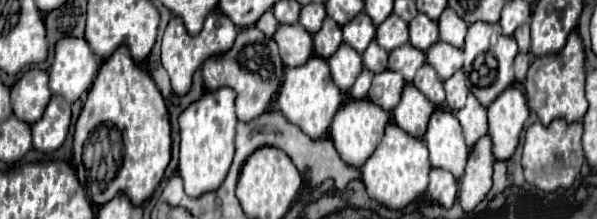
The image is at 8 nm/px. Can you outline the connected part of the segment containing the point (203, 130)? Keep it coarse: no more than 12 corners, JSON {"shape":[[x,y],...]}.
{"shape":[[206,91],[180,117],[188,197],[220,187],[234,157],[236,91]]}

